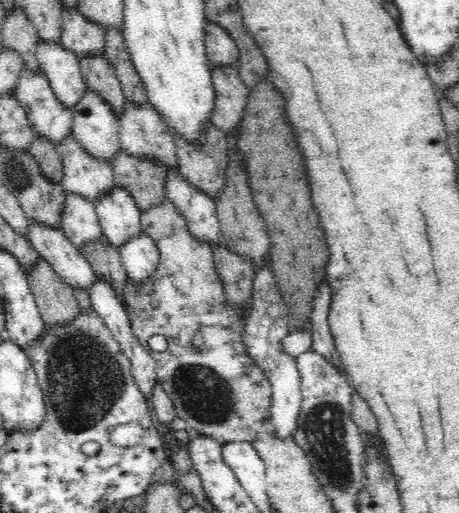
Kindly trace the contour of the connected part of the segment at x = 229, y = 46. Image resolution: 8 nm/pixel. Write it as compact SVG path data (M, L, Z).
M206 22L204 42L209 61L214 67L239 66L239 49L235 40L221 26L214 22Z

